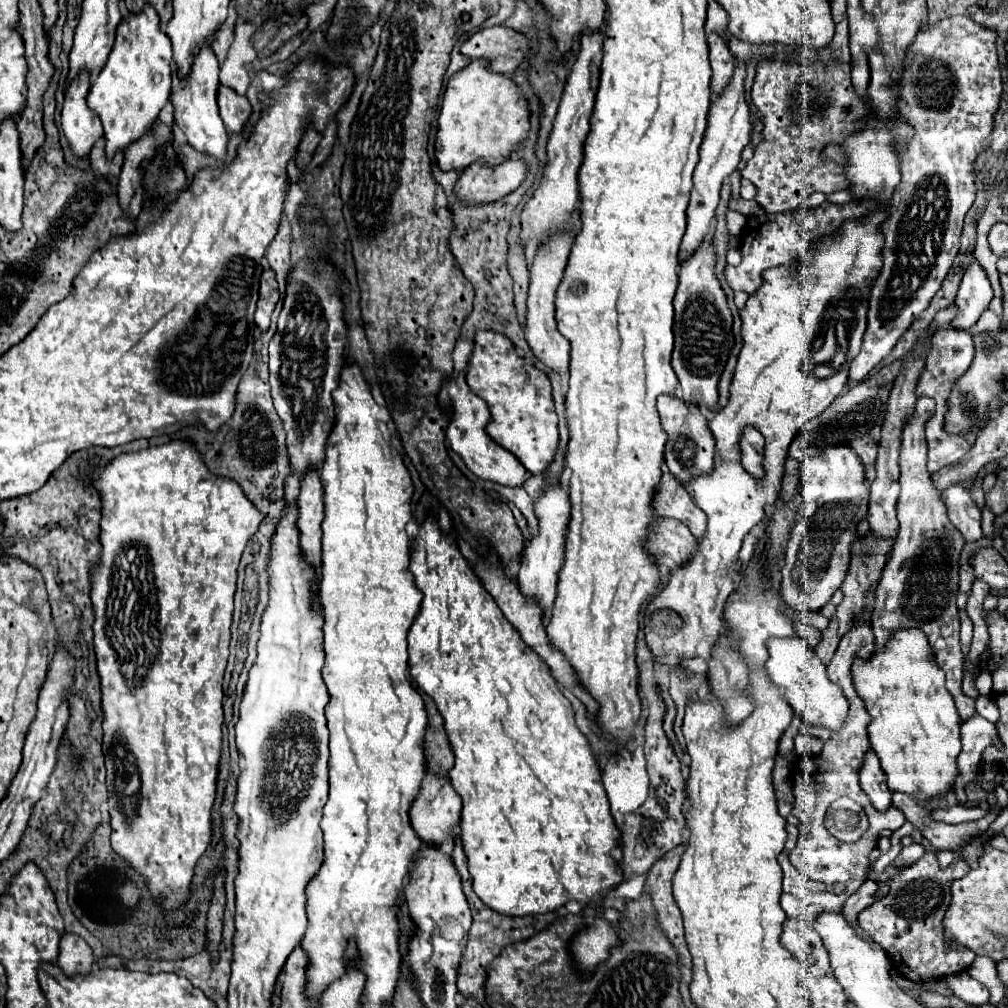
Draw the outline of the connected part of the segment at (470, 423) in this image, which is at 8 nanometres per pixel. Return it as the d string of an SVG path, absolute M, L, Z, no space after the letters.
M465 372L459 374L459 378L451 378L449 382L443 384L443 390L439 392L439 402L445 408L451 408L451 422L447 428L447 438L451 448L463 458L465 466L479 478L501 484L501 486L511 486L511 488L521 488L527 476L525 466L511 454L507 452L503 446L495 444L487 432L485 426L489 422L489 408L487 404L475 396L467 384L465 384Z

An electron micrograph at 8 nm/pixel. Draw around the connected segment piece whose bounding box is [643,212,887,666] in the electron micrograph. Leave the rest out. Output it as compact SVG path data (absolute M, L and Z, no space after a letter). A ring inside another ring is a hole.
M871 212L865 218L845 222L837 238L823 242L825 246L819 246L819 250L811 254L811 266L805 272L805 280L797 280L789 270L783 268L767 270L763 286L747 300L745 310L741 310L743 348L737 356L737 366L729 388L729 402L727 406L719 408L713 420L707 424L715 438L715 468L709 474L691 478L689 482L695 504L707 514L707 530L701 538L697 538L693 556L671 570L667 586L645 608L645 640L661 664L677 666L683 658L709 656L713 640L717 640L719 632L723 630L721 614L725 610L725 602L735 592L733 572L729 566L737 560L745 534L765 518L765 508L779 498L785 470L783 466L791 440L811 416L821 414L847 386L849 366L861 350L861 338L867 326L867 290L871 290L881 270L883 236L879 234L879 226L885 218L885 212ZM745 426L759 430L765 438L761 464L765 470L763 478L751 476L741 466L739 438Z

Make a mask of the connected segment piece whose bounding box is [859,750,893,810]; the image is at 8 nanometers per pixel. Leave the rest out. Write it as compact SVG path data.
M869 750L865 754L865 760L859 770L859 784L877 810L885 810L891 804L893 792L887 788L887 778L883 778L883 770L879 766L879 758L875 750Z

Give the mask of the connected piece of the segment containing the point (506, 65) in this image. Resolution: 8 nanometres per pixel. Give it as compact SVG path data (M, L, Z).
M493 26L483 28L467 38L461 46L461 54L471 60L485 58L491 72L509 76L525 58L527 48L529 40L523 34L503 26Z

